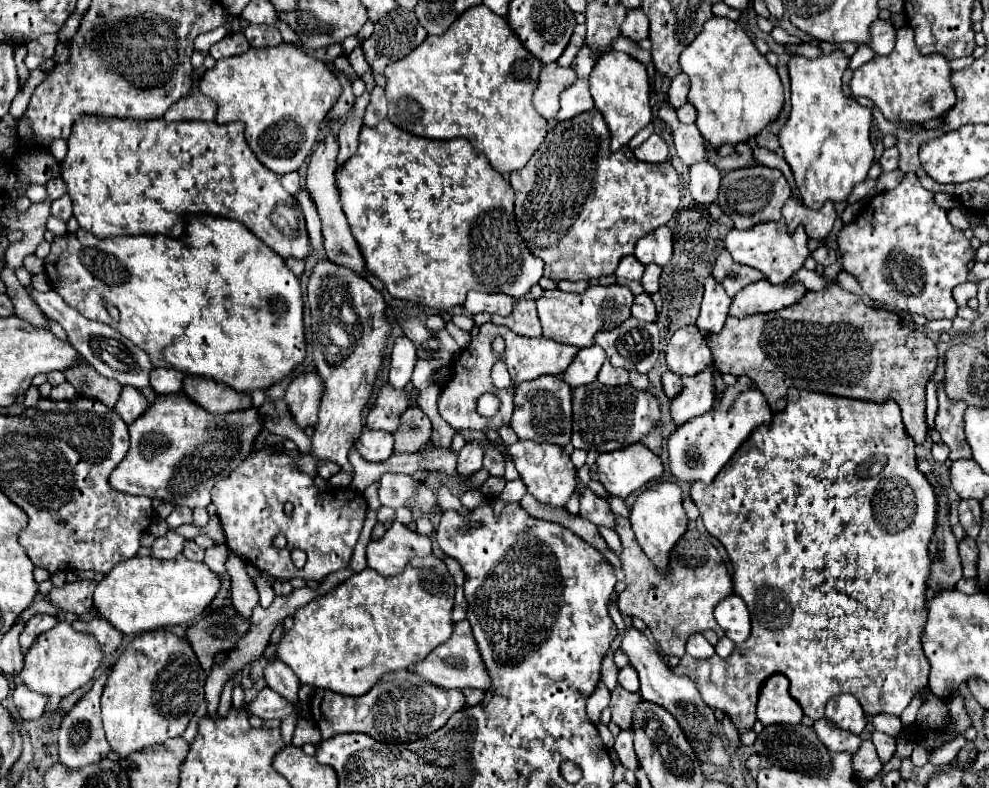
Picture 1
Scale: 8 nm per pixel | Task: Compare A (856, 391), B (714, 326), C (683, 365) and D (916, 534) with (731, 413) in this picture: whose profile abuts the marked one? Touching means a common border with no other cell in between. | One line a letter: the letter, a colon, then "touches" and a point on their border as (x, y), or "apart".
A: touches (759, 390)
B: apart
C: apart
D: touches (734, 452)

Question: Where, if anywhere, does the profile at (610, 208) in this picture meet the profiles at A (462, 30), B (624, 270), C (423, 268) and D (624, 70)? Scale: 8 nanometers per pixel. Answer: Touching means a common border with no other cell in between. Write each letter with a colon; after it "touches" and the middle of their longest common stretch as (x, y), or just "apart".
A: touches (532, 154)
B: touches (620, 260)
C: touches (518, 228)
D: touches (609, 131)

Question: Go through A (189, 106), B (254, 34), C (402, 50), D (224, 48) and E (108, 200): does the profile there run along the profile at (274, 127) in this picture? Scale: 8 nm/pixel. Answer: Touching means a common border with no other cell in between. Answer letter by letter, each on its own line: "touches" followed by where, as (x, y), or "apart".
A: touches (209, 98)
B: touches (266, 46)
C: apart
D: touches (235, 55)
E: touches (249, 145)

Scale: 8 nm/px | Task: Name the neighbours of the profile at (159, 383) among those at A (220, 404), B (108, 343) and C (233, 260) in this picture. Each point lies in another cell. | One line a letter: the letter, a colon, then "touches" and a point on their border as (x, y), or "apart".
A: touches (183, 383)
B: touches (149, 377)
C: touches (173, 368)

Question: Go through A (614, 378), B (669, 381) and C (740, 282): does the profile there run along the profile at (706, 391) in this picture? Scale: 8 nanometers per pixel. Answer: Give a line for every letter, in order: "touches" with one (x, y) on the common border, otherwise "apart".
A: apart
B: touches (681, 389)
C: apart

